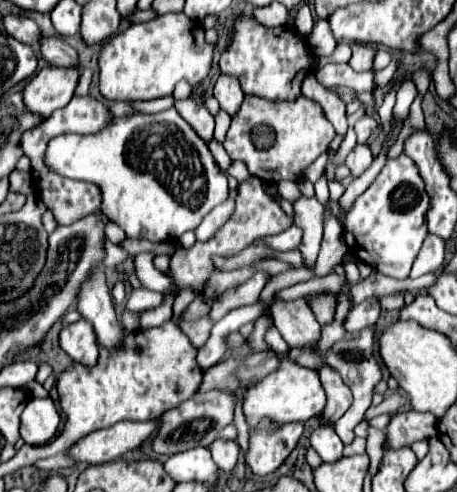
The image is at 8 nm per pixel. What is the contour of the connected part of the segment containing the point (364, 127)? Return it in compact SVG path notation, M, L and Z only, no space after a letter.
M364 115L362 119L358 119L356 125L354 125L354 131L356 131L356 135L358 135L358 143L364 143L364 141L372 135L372 131L374 131L376 127L378 127L378 123L376 123L376 119L370 117L370 115Z

